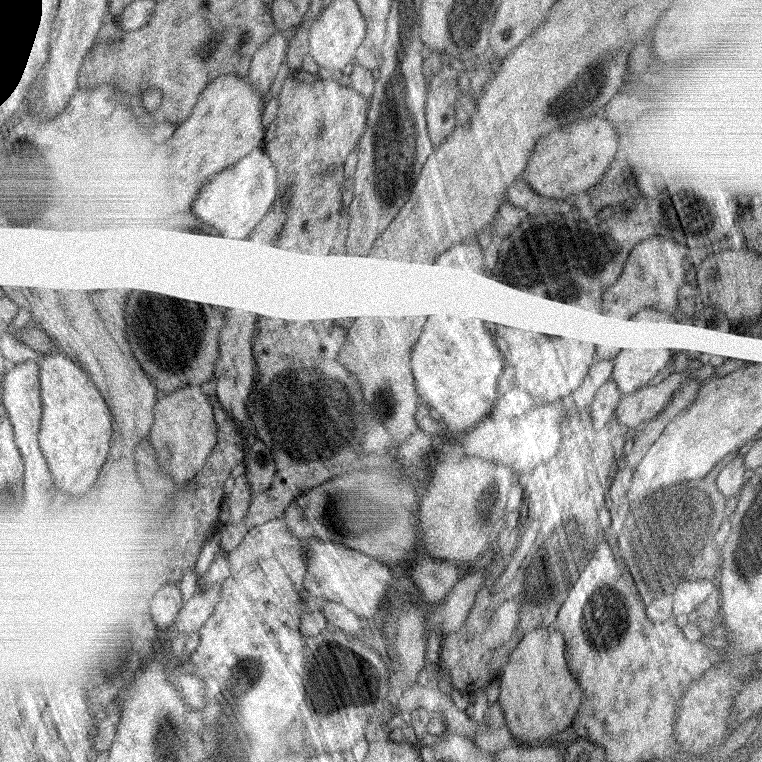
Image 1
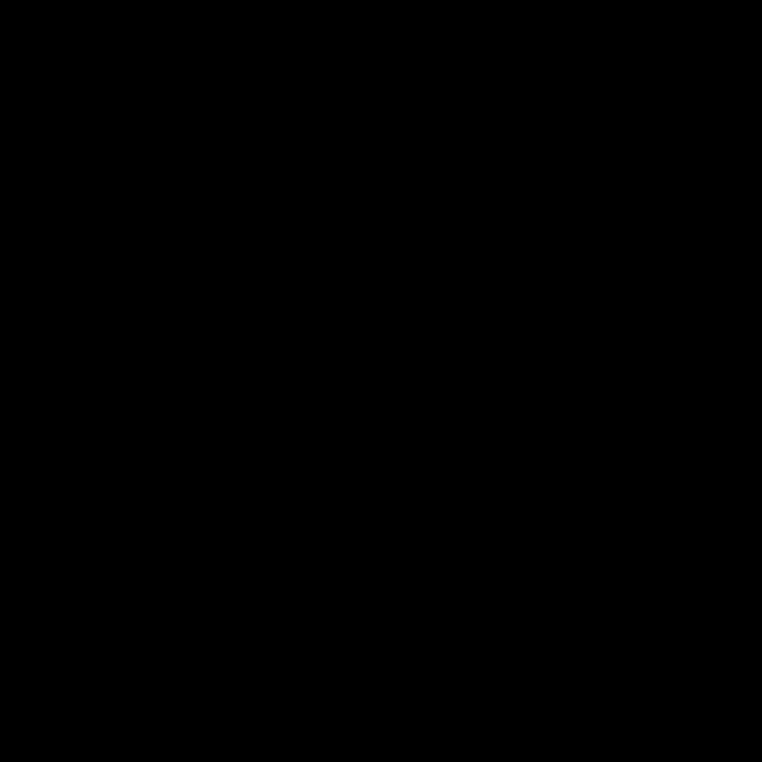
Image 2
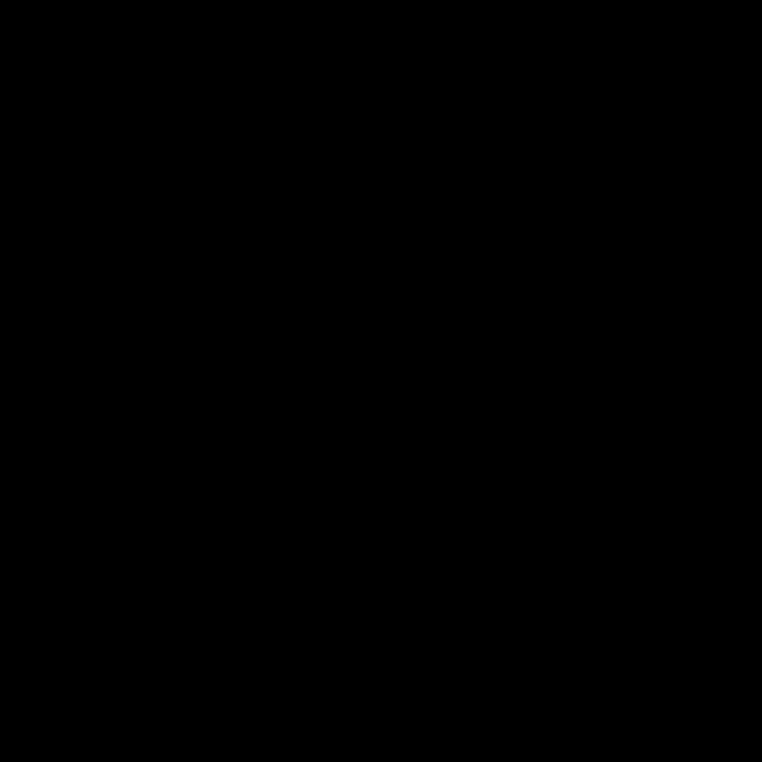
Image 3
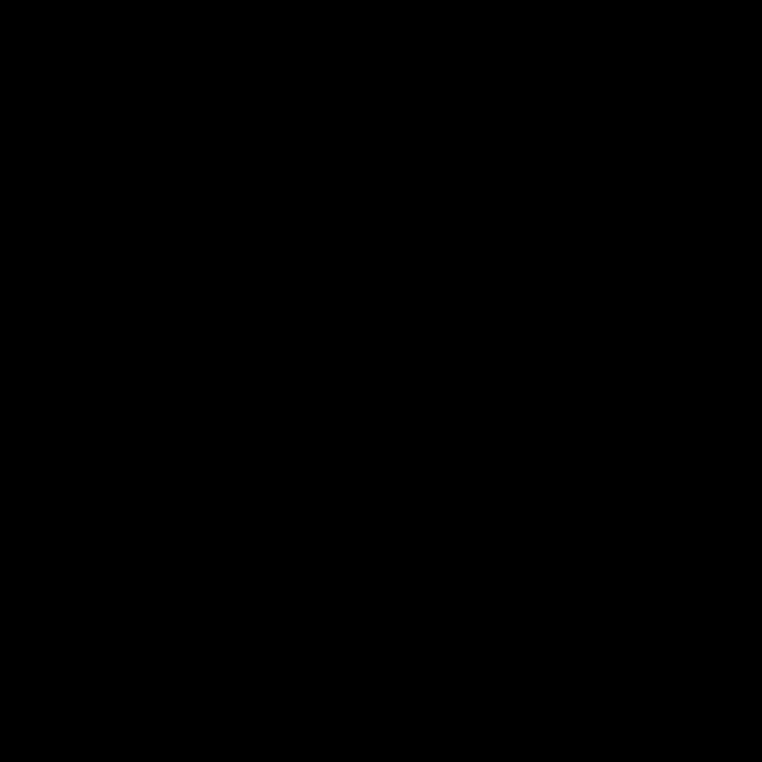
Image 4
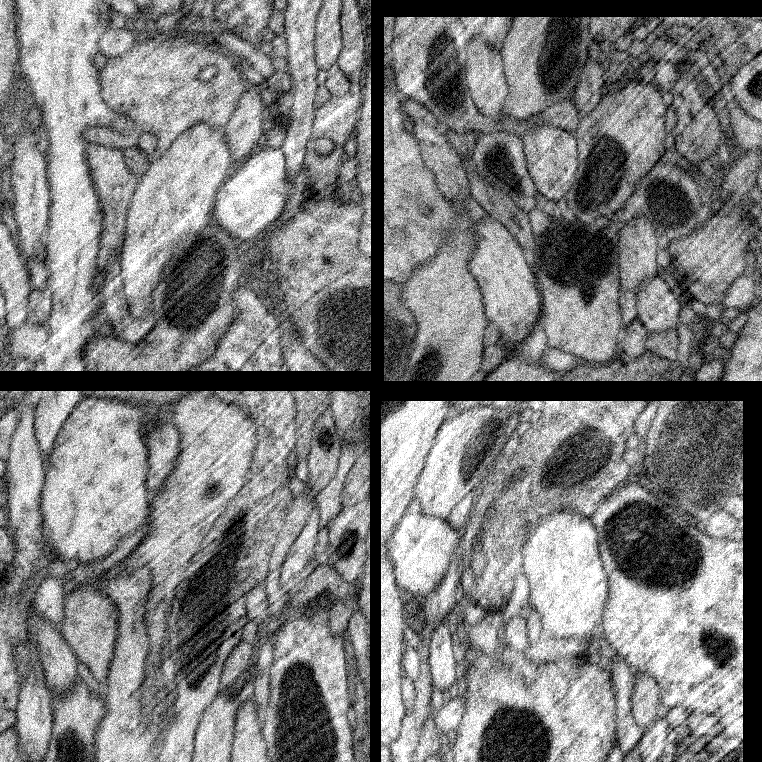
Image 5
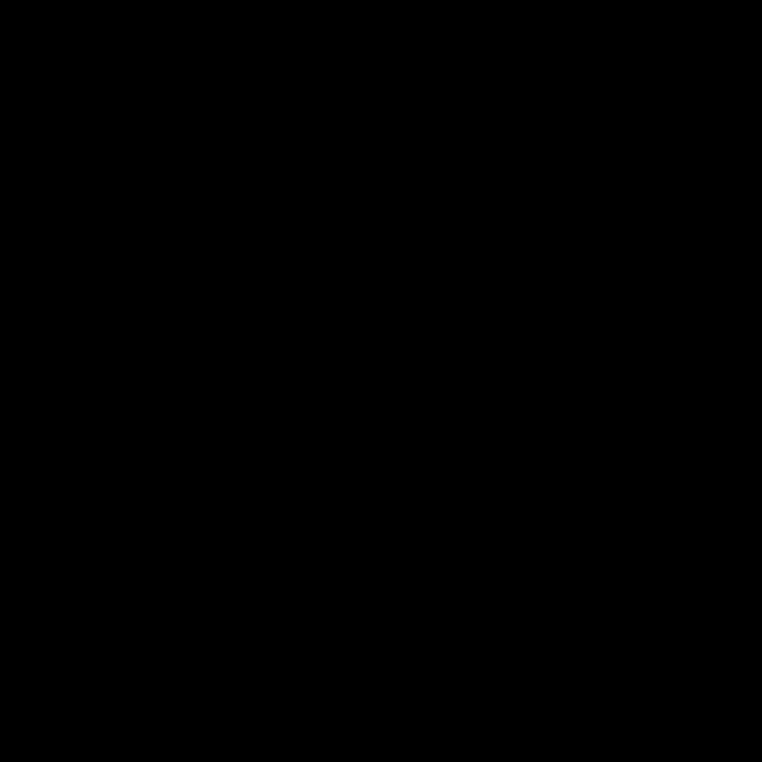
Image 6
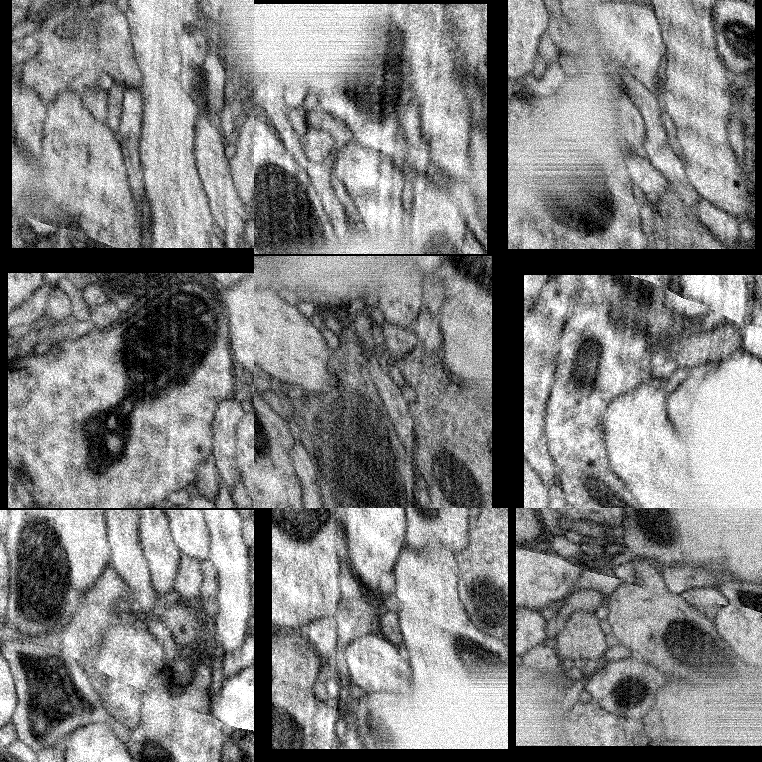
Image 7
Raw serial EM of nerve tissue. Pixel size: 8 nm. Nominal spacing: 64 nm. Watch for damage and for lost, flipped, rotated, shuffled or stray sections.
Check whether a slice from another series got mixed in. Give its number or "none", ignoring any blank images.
none

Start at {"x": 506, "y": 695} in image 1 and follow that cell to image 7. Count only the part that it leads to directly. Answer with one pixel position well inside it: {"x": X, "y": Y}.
{"x": 514, "y": 8}

